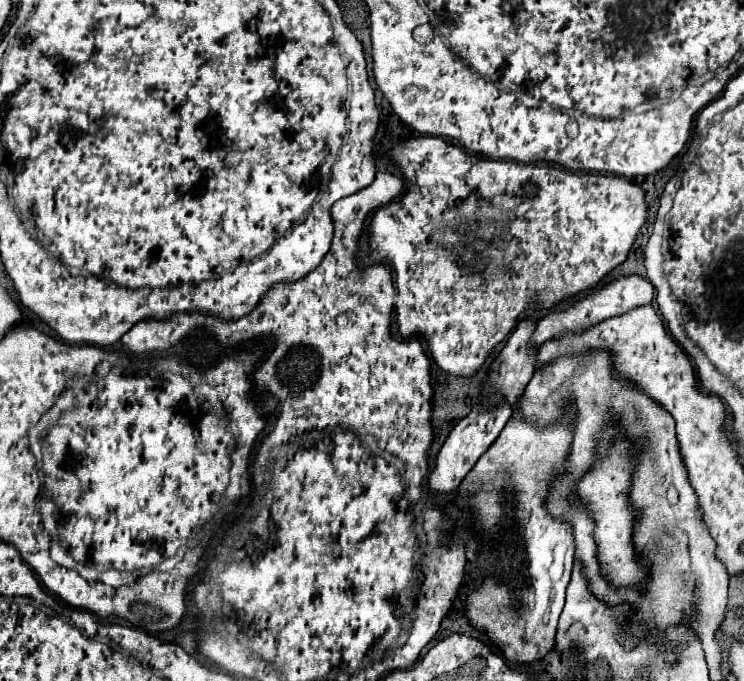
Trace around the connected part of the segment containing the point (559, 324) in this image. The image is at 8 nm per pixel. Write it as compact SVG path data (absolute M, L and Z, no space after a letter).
M625 276L619 278L611 284L607 284L601 290L591 290L583 300L577 300L575 304L571 304L569 308L561 308L561 310L553 310L551 314L547 314L535 328L533 336L529 338L529 348L541 348L545 342L555 340L559 336L563 336L565 332L575 332L575 330L587 330L597 326L599 322L603 322L605 318L613 318L613 316L621 316L627 314L629 310L637 308L637 306L645 306L653 302L653 284L641 276Z

